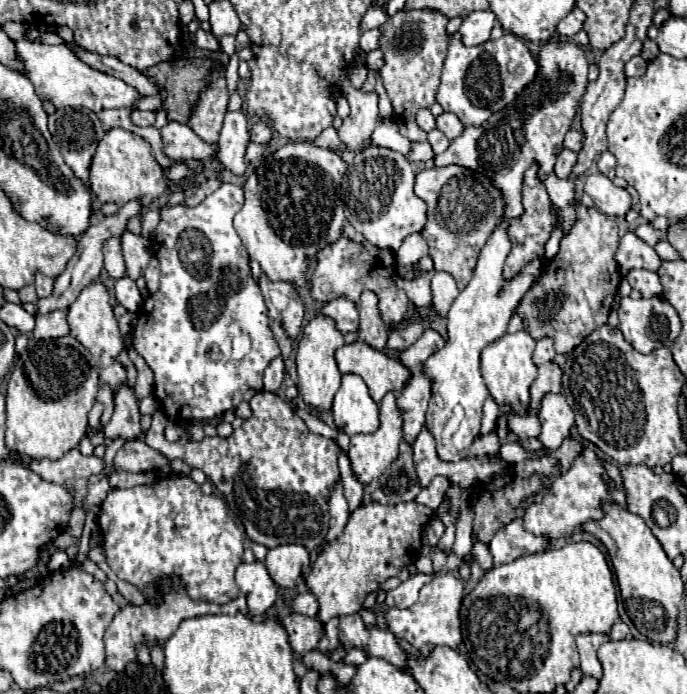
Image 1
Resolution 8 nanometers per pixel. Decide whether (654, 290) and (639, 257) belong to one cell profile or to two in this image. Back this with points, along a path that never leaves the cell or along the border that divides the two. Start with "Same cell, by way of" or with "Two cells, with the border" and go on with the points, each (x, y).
Two cells, with the border (625, 276), (633, 268), (649, 269), (658, 272)

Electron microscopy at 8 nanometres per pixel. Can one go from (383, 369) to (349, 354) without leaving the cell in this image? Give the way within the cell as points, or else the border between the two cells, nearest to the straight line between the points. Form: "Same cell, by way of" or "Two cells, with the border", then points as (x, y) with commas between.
Same cell, by way of (367, 362)

